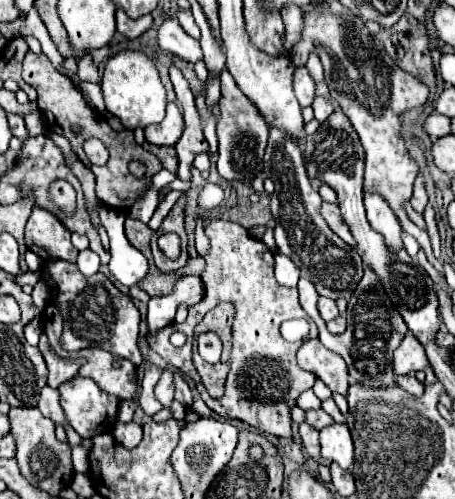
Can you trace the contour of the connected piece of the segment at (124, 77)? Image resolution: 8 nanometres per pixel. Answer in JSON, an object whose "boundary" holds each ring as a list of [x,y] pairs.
{"boundary":[[[122,50],[112,56],[102,74],[102,92],[106,110],[122,120],[128,130],[146,128],[148,124],[160,124],[166,110],[166,90],[160,82],[156,64],[138,50]]]}

